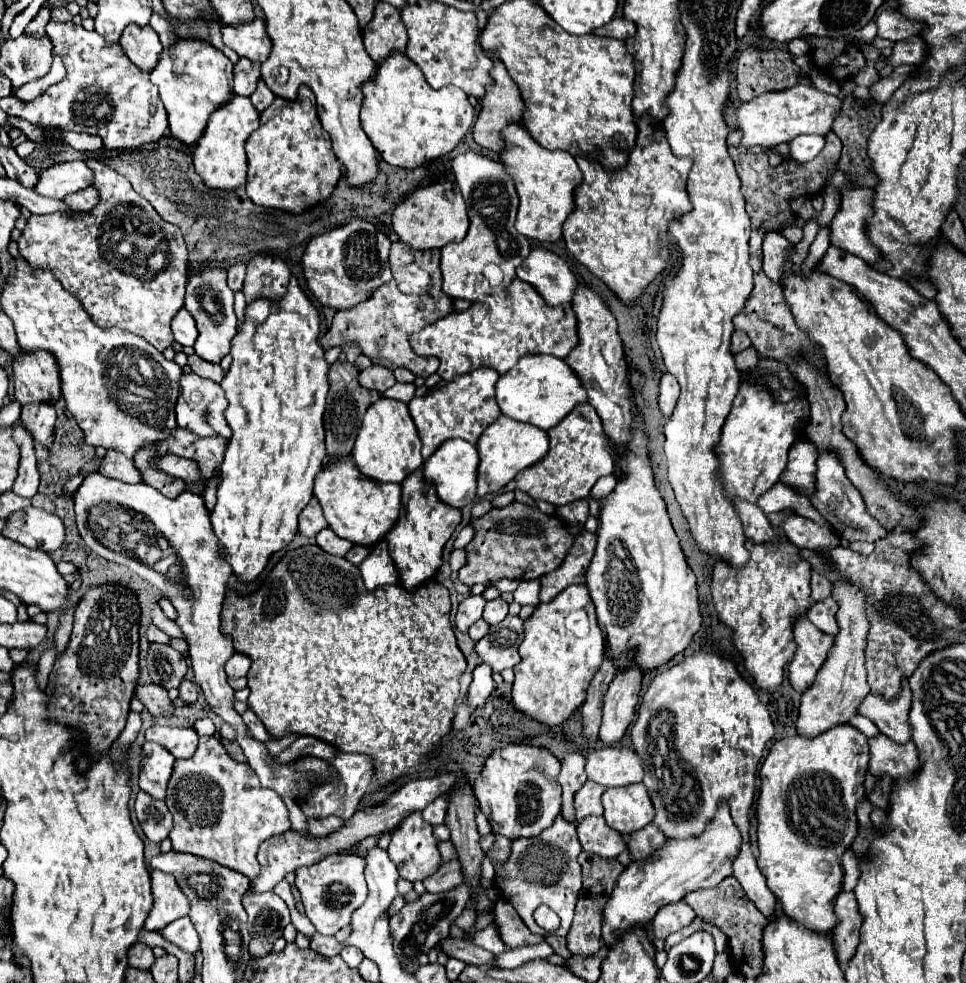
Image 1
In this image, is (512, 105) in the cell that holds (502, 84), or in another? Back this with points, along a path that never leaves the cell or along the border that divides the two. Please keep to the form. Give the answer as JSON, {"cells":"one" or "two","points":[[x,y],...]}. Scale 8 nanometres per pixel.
{"cells":"one","points":[[505,95]]}

